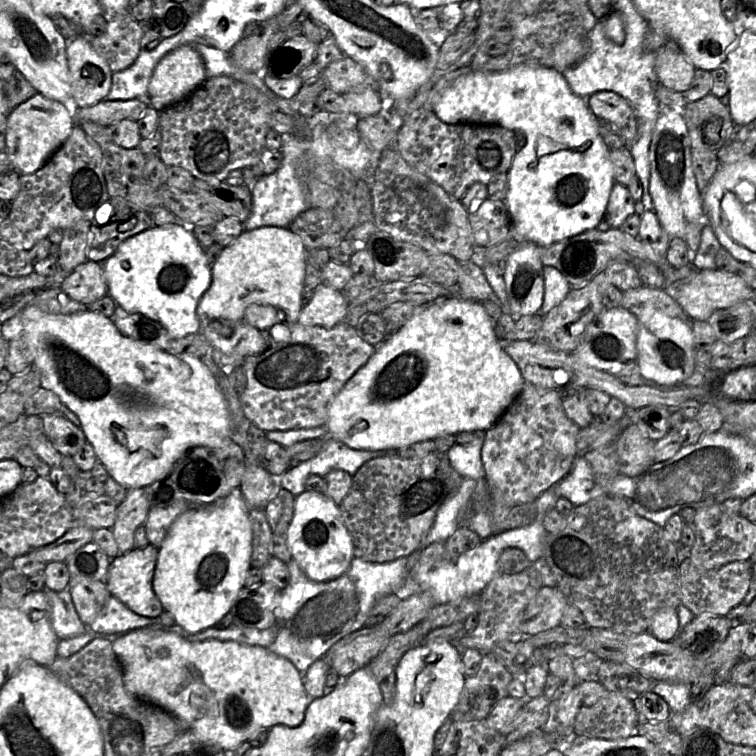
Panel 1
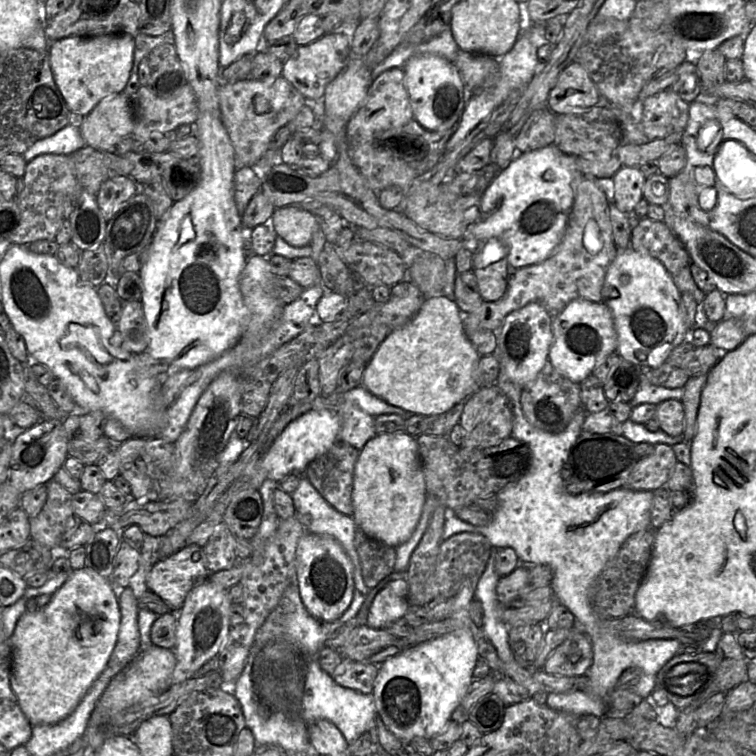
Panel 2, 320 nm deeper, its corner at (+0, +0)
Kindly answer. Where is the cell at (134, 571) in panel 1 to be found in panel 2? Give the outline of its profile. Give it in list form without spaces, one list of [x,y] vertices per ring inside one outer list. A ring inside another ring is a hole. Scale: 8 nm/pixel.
[[[190,544],[158,561],[146,578],[148,590],[165,600],[172,611],[178,611],[192,588],[209,579],[202,546]]]

